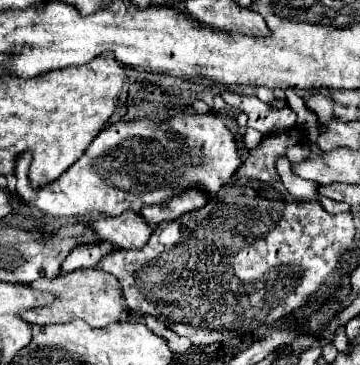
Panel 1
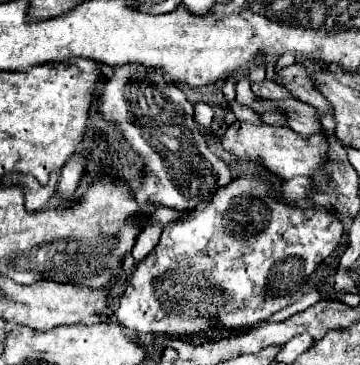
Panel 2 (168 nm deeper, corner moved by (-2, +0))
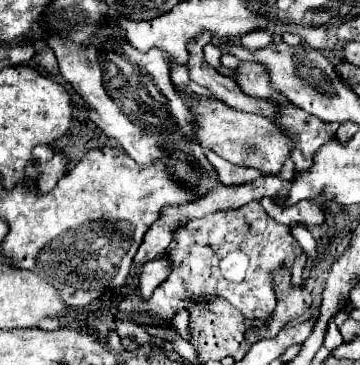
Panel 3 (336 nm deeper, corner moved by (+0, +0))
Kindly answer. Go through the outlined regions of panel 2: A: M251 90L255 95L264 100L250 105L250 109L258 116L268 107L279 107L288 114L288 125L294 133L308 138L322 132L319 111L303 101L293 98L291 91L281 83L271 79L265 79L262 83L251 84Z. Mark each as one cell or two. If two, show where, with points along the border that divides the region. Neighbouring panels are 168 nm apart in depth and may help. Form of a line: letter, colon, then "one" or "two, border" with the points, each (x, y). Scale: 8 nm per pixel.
A: two, border (292, 98), (284, 97), (281, 100), (264, 100)

